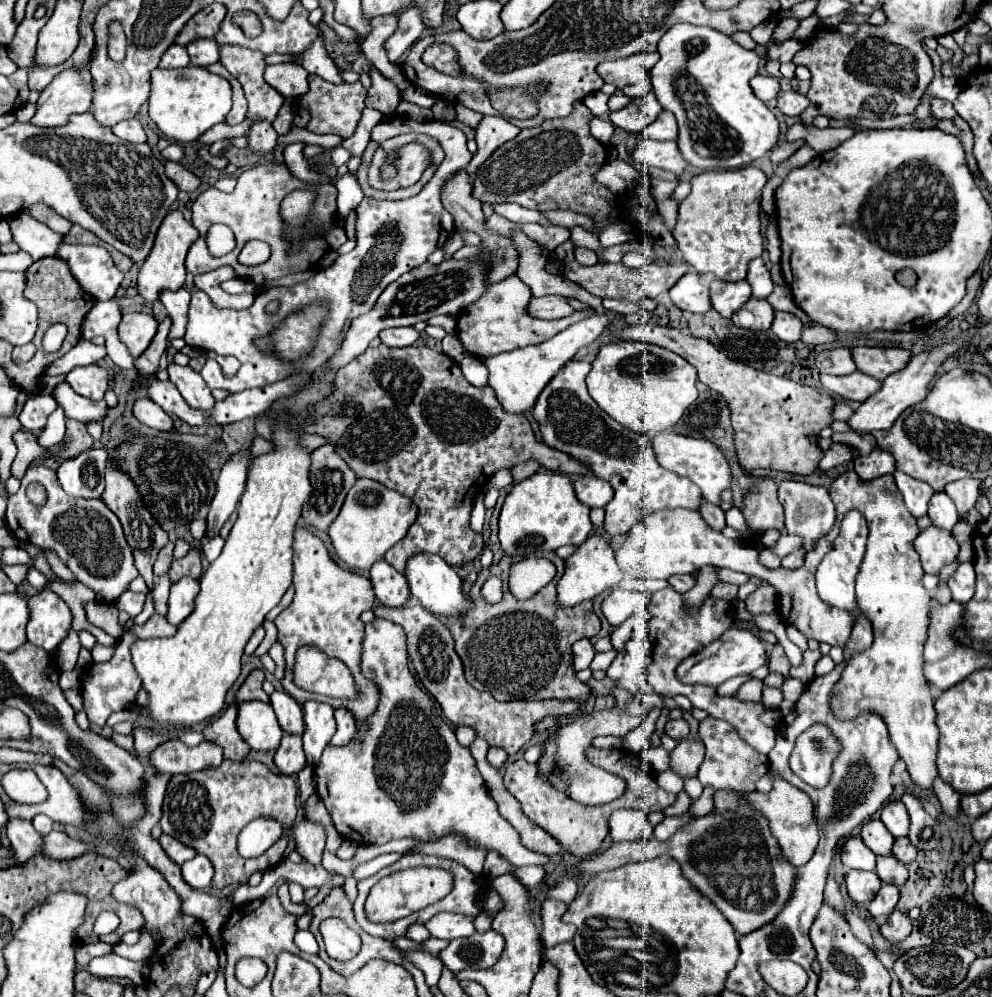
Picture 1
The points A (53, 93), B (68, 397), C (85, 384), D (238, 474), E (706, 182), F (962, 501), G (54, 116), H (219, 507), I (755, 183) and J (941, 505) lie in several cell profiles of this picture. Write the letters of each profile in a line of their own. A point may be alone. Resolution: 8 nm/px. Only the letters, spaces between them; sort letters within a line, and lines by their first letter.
A G
B
C
D H
E I
F
J

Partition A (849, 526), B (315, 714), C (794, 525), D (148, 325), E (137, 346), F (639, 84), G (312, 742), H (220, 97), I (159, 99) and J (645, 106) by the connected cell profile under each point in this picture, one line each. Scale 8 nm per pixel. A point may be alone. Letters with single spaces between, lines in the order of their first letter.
A
B G
C
D E
F
H I
J

